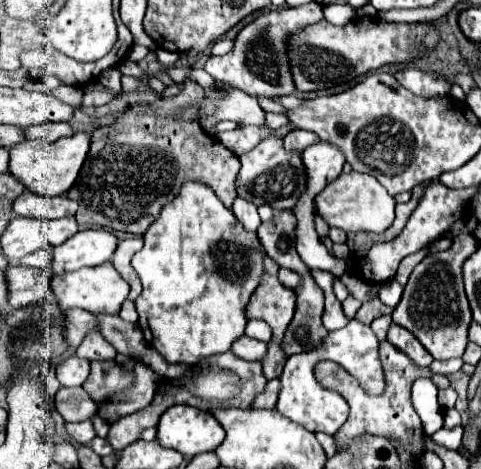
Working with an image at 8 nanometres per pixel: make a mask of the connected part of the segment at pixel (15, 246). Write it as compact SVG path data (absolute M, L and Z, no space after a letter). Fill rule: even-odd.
M13 217L1 237L1 247L7 259L17 261L27 253L43 249L47 243L43 229L45 229L45 221L41 219Z

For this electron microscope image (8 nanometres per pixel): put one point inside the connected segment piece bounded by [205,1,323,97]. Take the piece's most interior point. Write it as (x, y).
(258, 65)

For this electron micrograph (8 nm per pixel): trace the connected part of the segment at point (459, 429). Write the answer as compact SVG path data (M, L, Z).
M457 425L457 427L451 427L451 429L443 427L443 429L439 429L437 433L431 435L431 439L435 443L439 443L439 445L443 445L447 449L459 449L461 437L463 437L463 425Z

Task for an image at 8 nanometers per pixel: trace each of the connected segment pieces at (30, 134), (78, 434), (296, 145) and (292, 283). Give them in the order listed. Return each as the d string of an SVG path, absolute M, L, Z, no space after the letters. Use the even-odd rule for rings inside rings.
M43 123L43 125L31 125L25 127L25 139L35 141L35 139L45 139L45 141L57 141L61 137L73 135L73 129L69 123Z
M89 419L81 423L67 423L67 433L81 445L89 445L91 439L95 437L95 429Z
M293 129L283 137L285 149L287 151L303 151L305 147L309 147L311 143L315 143L315 139L319 139L315 133L311 131L303 131L303 129Z
M279 269L279 281L285 285L285 287L291 287L295 289L297 283L299 283L299 275L289 271L289 269Z

